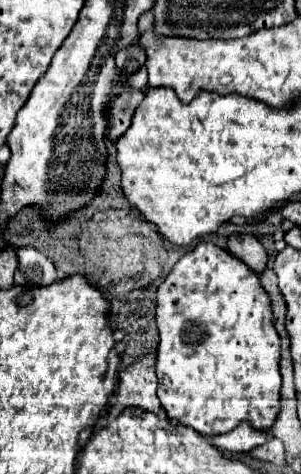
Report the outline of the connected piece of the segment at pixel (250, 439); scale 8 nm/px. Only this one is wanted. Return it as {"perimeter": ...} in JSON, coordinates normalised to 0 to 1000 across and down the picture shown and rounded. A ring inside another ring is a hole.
{"perimeter":[[[801,890],[781,907],[754,916],[701,920],[694,932],[754,958],[827,958],[841,945],[887,932],[887,911],[847,907],[827,890]]]}

